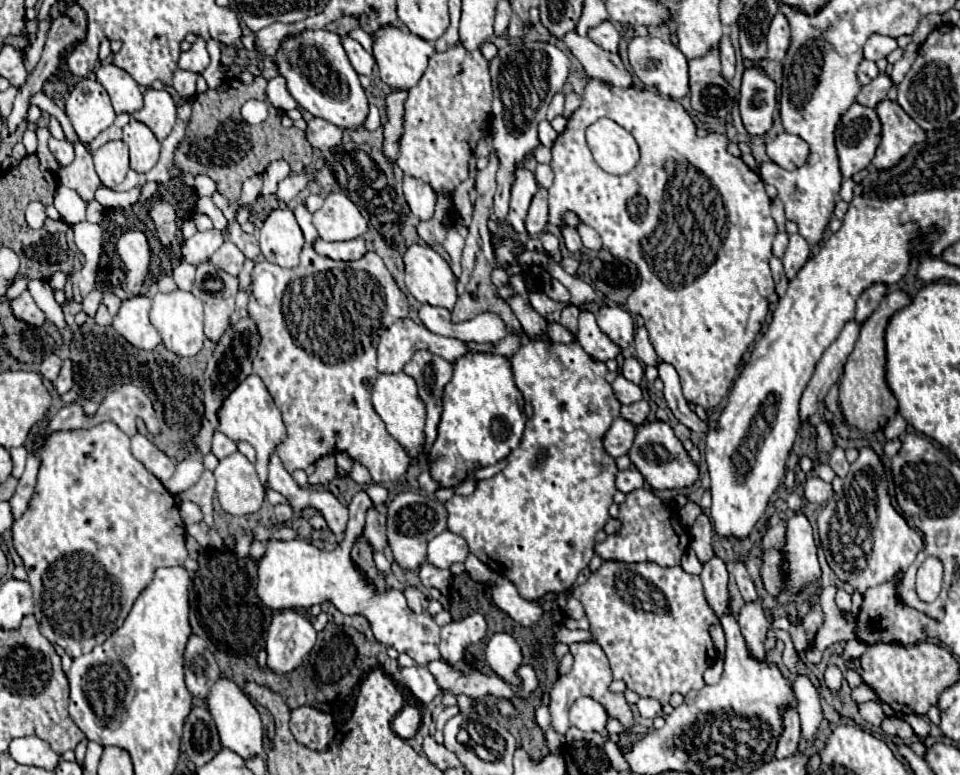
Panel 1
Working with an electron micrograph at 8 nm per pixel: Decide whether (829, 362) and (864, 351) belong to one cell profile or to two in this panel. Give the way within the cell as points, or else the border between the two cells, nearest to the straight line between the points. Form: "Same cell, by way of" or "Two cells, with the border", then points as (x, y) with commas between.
Two cells, with the border (839, 382), (839, 378), (843, 374), (845, 362), (854, 350), (858, 340), (861, 324)

